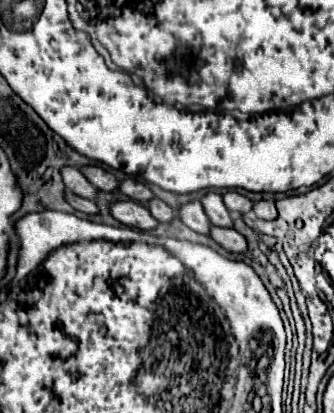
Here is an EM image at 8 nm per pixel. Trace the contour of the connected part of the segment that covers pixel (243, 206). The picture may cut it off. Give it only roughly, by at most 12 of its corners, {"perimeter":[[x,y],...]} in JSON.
{"perimeter":[[238,192],[224,194],[228,210],[252,212],[252,202]]}

